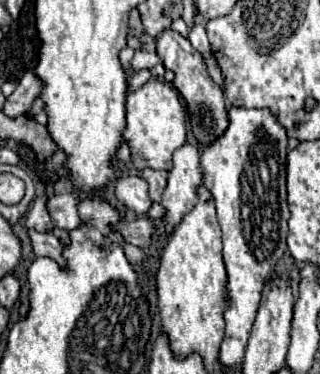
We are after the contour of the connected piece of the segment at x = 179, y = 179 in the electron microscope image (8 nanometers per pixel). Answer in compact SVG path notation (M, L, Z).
M184 143L174 151L174 167L168 175L168 185L162 195L162 205L166 207L164 235L168 235L182 221L182 217L194 209L200 185L200 145Z

